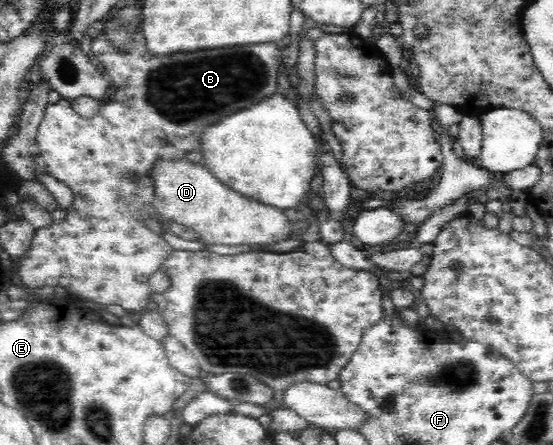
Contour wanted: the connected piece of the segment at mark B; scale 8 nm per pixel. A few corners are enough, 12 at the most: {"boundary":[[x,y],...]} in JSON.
{"boundary":[[274,42],[93,56],[115,100],[49,103],[35,136],[71,188],[18,274],[146,311],[174,248],[144,223],[158,160],[278,94]]}

